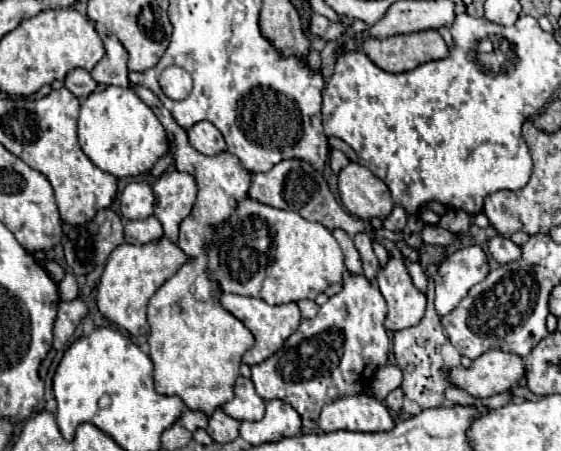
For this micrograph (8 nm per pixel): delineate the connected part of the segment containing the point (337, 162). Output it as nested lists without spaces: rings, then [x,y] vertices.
[[[332,150],[332,152],[330,152],[330,168],[332,168],[334,174],[338,174],[348,162],[350,162],[350,160],[348,160],[340,150]]]

